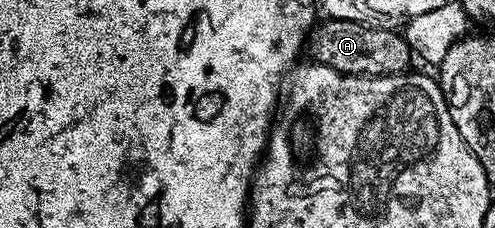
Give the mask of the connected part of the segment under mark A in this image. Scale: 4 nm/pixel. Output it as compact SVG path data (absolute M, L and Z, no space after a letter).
M324 19L308 34L306 51L312 55L311 60L318 65L325 65L339 73L347 73L350 77L385 77L395 73L406 73L413 68L414 52L408 45L403 32L395 29L373 29L370 25L363 25L357 21L346 19Z

